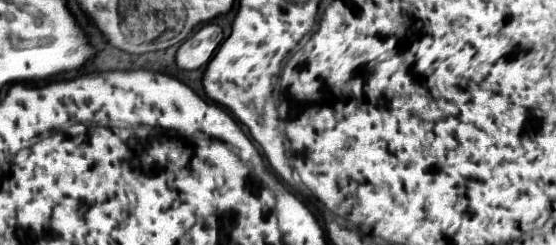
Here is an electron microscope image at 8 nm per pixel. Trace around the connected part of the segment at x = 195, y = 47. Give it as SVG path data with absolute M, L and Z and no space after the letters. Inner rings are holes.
M206 23L194 31L176 51L176 65L180 69L200 69L208 63L216 47L222 43L222 29L216 23Z

